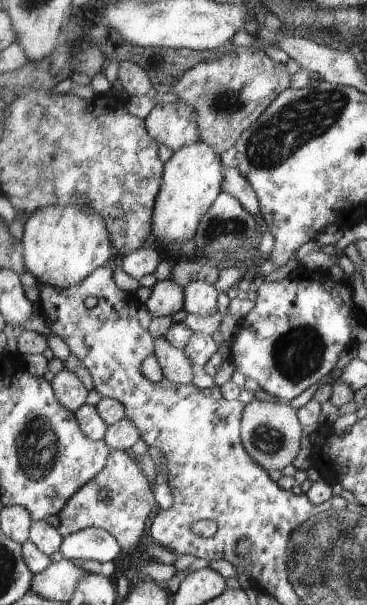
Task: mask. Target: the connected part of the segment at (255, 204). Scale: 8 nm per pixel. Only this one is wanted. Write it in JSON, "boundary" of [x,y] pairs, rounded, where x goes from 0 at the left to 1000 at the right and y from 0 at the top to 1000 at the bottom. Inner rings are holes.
{"boundary":[[[610,276],[608,288],[608,317],[638,322],[684,355],[711,357],[706,324],[665,286],[649,276]]]}

